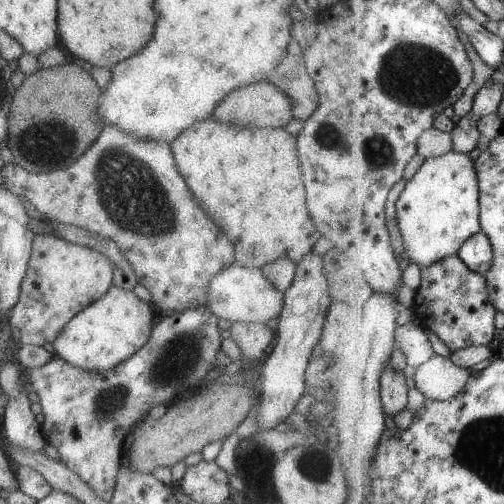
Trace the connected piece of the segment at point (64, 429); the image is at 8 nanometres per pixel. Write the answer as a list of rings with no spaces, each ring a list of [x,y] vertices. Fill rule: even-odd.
[[[205,305],[199,308],[181,310],[163,316],[151,328],[149,340],[128,360],[108,370],[83,371],[81,368],[65,363],[65,360],[51,356],[41,367],[23,369],[25,374],[24,390],[34,392],[39,397],[43,423],[42,435],[46,443],[55,447],[59,460],[80,480],[83,480],[99,498],[110,501],[115,487],[117,470],[121,467],[123,442],[154,404],[167,407],[171,400],[190,395],[197,390],[201,378],[214,366],[215,356],[220,350],[221,338],[217,328],[217,318],[207,310]]]

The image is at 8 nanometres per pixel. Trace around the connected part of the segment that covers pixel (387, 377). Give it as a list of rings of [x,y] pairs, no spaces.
[[[388,366],[382,372],[383,410],[387,418],[391,420],[396,414],[407,408],[409,403],[410,380],[405,378],[403,372],[397,372]]]

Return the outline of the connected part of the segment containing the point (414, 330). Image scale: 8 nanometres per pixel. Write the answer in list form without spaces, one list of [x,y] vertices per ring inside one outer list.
[[[411,323],[399,325],[395,332],[394,348],[401,348],[407,356],[407,364],[413,368],[425,364],[433,354],[433,344],[421,326]]]

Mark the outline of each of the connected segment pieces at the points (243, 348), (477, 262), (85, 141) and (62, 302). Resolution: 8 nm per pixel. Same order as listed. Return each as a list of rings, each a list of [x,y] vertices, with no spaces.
[[[235,322],[231,324],[230,334],[241,357],[253,362],[260,359],[262,352],[274,340],[273,332],[264,323]]]
[[[479,232],[477,236],[469,238],[463,244],[458,256],[473,272],[479,272],[479,274],[485,276],[493,268],[494,254],[495,252],[489,236]]]
[[[76,64],[42,67],[29,76],[23,76],[21,84],[13,90],[7,118],[5,142],[13,154],[13,164],[33,174],[73,164],[104,128],[95,112],[99,96],[99,86]]]
[[[37,234],[31,244],[30,258],[25,275],[19,284],[19,298],[7,320],[9,332],[14,334],[14,339],[20,345],[29,344],[32,349],[40,348],[43,344],[50,344],[63,326],[69,320],[95,300],[105,295],[112,286],[113,268],[109,260],[85,246],[69,243],[53,234]]]

